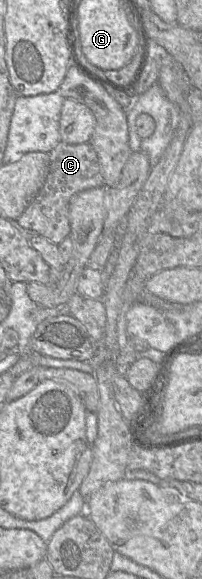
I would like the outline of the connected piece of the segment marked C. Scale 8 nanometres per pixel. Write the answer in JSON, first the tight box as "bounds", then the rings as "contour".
{"bounds":[17,141,104,244],"contour":[[[60,141],[59,144],[49,152],[49,158],[49,171],[43,186],[17,221],[22,227],[35,231],[38,235],[45,237],[52,243],[59,244],[70,234],[69,201],[71,197],[83,190],[102,187],[104,186],[104,181],[97,154],[90,142],[67,144]]]}

